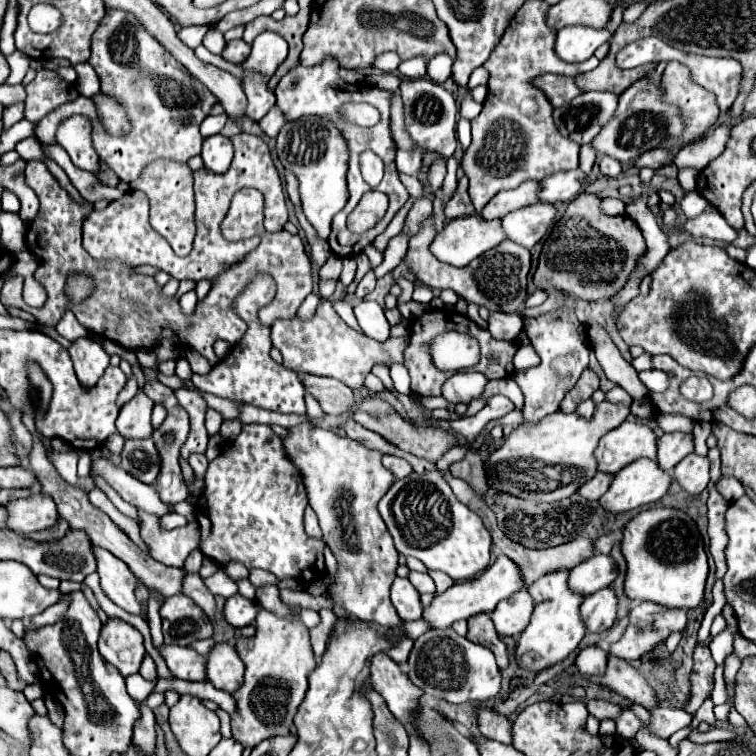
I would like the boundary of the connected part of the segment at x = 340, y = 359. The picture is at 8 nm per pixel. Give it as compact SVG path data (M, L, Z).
M323 299L309 321L299 319L279 319L271 327L271 341L283 353L283 365L299 373L311 373L321 377L335 377L349 385L351 389L361 389L365 385L367 373L375 365L403 363L403 351L409 343L407 337L391 337L387 341L375 341L367 335L351 329L331 307L331 301Z

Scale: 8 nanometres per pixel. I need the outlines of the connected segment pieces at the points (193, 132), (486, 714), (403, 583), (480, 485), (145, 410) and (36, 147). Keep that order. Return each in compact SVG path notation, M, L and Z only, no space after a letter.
M107 9L107 15L91 41L89 65L101 79L101 93L115 97L125 109L131 131L125 137L109 135L101 127L99 111L89 111L89 101L81 99L79 105L75 101L73 107L59 107L37 123L35 135L41 143L55 143L55 131L63 119L75 113L87 115L93 123L93 145L99 159L105 161L125 183L135 181L137 175L141 175L141 171L155 159L165 157L187 161L201 153L203 137L199 133L199 125L209 115L209 107L205 105L205 87L193 79L193 75L189 75L189 71L185 71L185 67L181 67L181 63L177 63L133 15Z
M477 709L477 723L479 723L479 731L493 741L499 739L513 739L513 731L511 731L511 723L505 715L497 713L495 709Z
M397 577L391 585L391 603L397 609L399 617L403 621L415 621L421 619L421 601L417 589L409 583L409 579Z
M467 449L465 457L457 463L451 463L449 465L449 471L467 481L469 487L473 487L473 491L477 491L479 497L485 497L485 491L487 491L487 481L485 481L485 471L483 471L483 461L479 457L479 453L475 449Z
M135 367L133 375L137 377L139 383L139 393L123 405L119 417L117 417L117 431L125 437L125 439L145 439L151 437L153 427L151 427L151 409L153 409L153 401L145 395L143 387L145 387L145 375Z
M35 137L21 139L21 141L15 145L15 149L19 151L19 155L21 155L25 161L29 161L29 159L43 159L43 157L45 157L45 153L41 151L41 145L37 143Z

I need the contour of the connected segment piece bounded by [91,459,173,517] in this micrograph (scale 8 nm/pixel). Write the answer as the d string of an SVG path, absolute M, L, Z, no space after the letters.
M107 459L93 461L91 471L101 475L127 503L135 505L141 511L147 511L147 513L157 515L157 517L173 511L173 507L165 505L161 501L161 497L157 495L157 489L153 485L141 483L139 479L135 479L127 471L113 467Z

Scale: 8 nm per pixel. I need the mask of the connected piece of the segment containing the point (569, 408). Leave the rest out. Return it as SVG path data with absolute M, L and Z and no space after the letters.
M585 369L583 375L579 377L577 385L565 395L565 399L561 401L561 411L563 413L573 413L577 409L577 405L585 399L591 397L593 391L599 389L599 377L591 371L591 369Z

